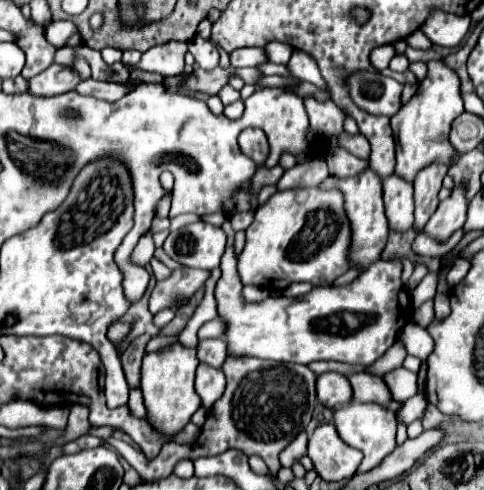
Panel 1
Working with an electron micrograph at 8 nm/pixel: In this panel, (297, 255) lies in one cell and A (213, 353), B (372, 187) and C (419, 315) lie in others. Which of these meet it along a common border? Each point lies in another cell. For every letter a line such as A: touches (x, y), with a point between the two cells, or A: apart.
A: apart
B: touches (347, 217)
C: apart

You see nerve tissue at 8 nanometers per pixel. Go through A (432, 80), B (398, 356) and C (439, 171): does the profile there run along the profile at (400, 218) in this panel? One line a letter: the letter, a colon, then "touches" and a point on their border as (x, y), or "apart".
A: touches (403, 178)
B: apart
C: touches (414, 204)

